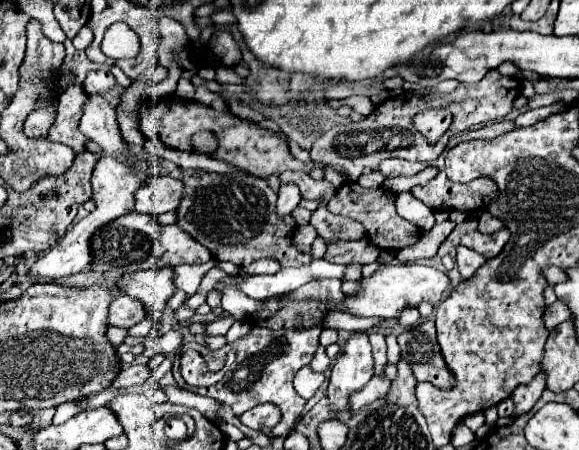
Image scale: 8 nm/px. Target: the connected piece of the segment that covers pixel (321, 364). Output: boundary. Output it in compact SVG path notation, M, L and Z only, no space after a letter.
M318 346L316 354L314 354L312 362L310 362L310 368L312 368L314 372L324 372L328 366L330 366L330 358L326 356L326 352L324 352L324 346Z

